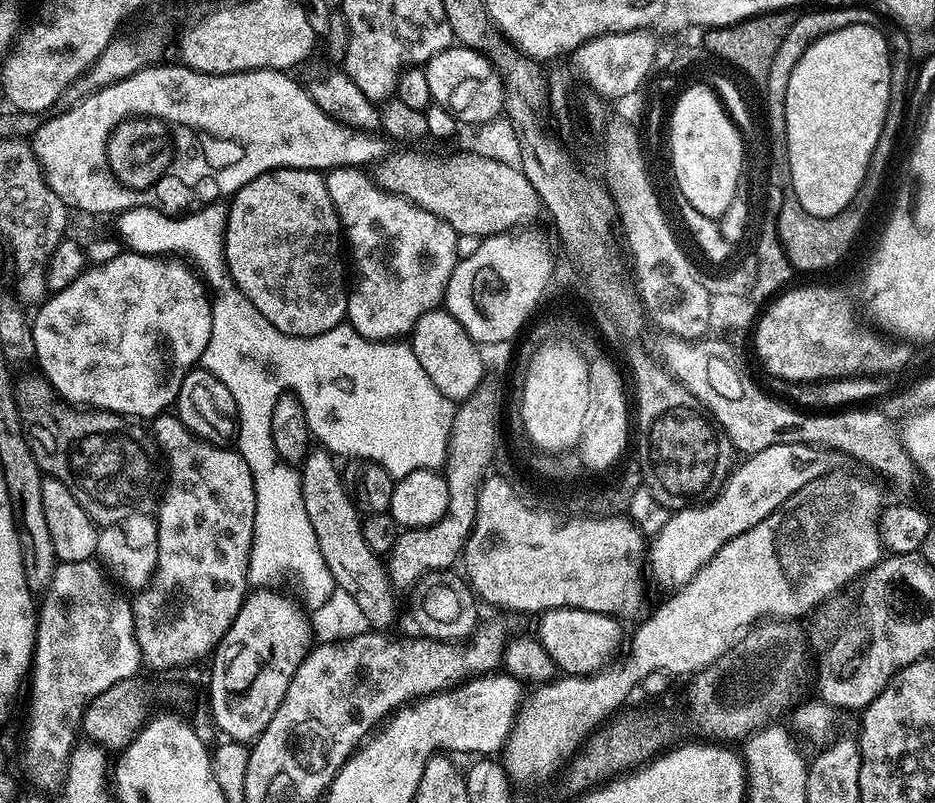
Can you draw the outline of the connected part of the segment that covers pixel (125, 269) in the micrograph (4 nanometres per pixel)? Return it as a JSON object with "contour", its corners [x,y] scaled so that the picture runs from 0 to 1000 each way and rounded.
{"contour":[[[133,311],[128,315],[128,319],[119,321],[112,329],[98,329],[97,331],[91,333],[89,341],[83,346],[79,346],[79,351],[75,351],[75,356],[71,356],[71,361],[65,364],[57,364],[42,380],[43,384],[39,389],[39,395],[33,395],[32,402],[34,406],[34,425],[36,426],[36,448],[43,452],[42,462],[45,465],[47,472],[51,473],[56,478],[56,484],[59,486],[60,492],[67,494],[74,503],[78,506],[93,506],[98,511],[110,511],[112,513],[127,513],[129,518],[134,521],[142,521],[141,518],[158,518],[157,521],[166,521],[176,511],[183,509],[188,502],[188,493],[193,489],[193,482],[197,474],[197,467],[205,462],[206,458],[211,457],[215,452],[220,431],[225,426],[225,411],[227,410],[227,375],[225,372],[224,360],[220,357],[219,350],[215,347],[209,337],[204,339],[197,329],[191,329],[188,324],[180,324],[184,321],[176,321],[174,318],[169,319],[153,319],[150,314],[142,314],[140,311]]]}

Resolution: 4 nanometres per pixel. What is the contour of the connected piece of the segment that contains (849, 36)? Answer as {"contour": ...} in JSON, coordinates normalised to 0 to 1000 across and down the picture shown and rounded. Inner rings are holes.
{"contour":[[[933,27],[916,29],[883,41],[861,62],[845,92],[840,122],[840,172],[847,181],[851,198],[849,237],[865,263],[893,264],[905,253],[911,239],[917,240],[936,177],[943,164],[952,127],[956,75],[954,70],[950,71],[949,47],[935,31]]]}

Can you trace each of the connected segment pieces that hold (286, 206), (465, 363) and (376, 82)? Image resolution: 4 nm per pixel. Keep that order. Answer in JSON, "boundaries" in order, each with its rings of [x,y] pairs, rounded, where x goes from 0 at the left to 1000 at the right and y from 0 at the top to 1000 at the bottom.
{"boundaries":[[[[289,212],[256,234],[243,260],[240,329],[255,361],[267,371],[284,401],[308,418],[339,418],[369,402],[373,360],[368,359],[364,325],[366,285],[341,213]]],[[[462,385],[447,399],[439,415],[439,432],[468,488],[486,503],[504,494],[519,472],[517,435],[478,385]]],[[[373,35],[372,51],[375,52],[376,60],[370,57],[370,67],[366,76],[367,88],[376,85],[376,92],[373,97],[400,127],[414,127],[424,117],[424,108],[428,91],[437,82],[445,82],[445,70],[449,70],[449,55],[445,55],[445,40],[449,35]]]]}

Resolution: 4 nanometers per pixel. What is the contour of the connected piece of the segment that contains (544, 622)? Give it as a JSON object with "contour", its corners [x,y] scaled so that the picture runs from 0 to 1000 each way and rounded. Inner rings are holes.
{"contour":[[[588,757],[576,772],[575,795],[580,804],[584,804],[584,814],[593,819],[600,838],[609,842],[631,842],[656,826],[657,818],[664,811],[664,773],[660,768],[617,757]]]}

